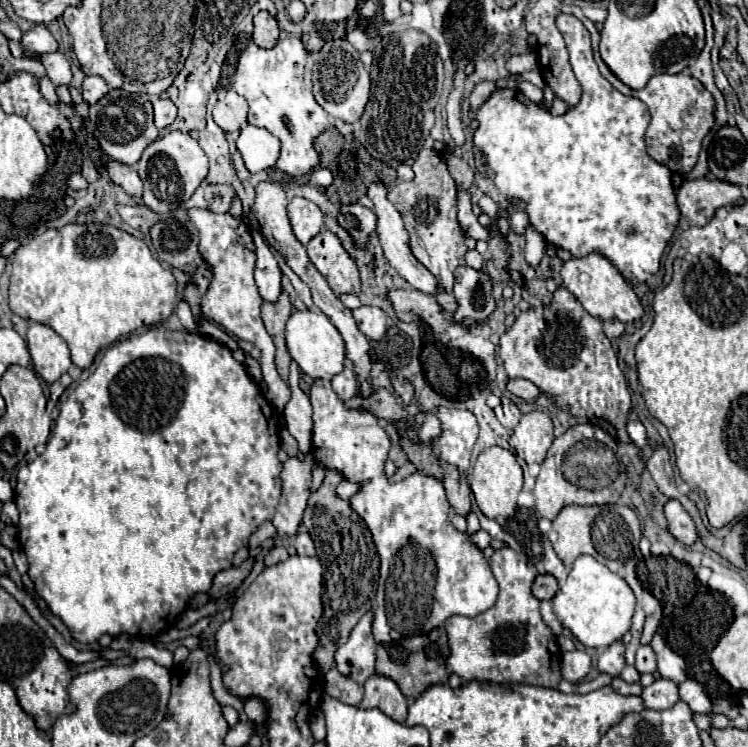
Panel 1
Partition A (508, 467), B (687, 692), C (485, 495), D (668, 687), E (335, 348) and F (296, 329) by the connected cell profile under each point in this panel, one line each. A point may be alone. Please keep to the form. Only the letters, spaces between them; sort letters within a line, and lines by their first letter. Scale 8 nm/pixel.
A C
B
D
E F

